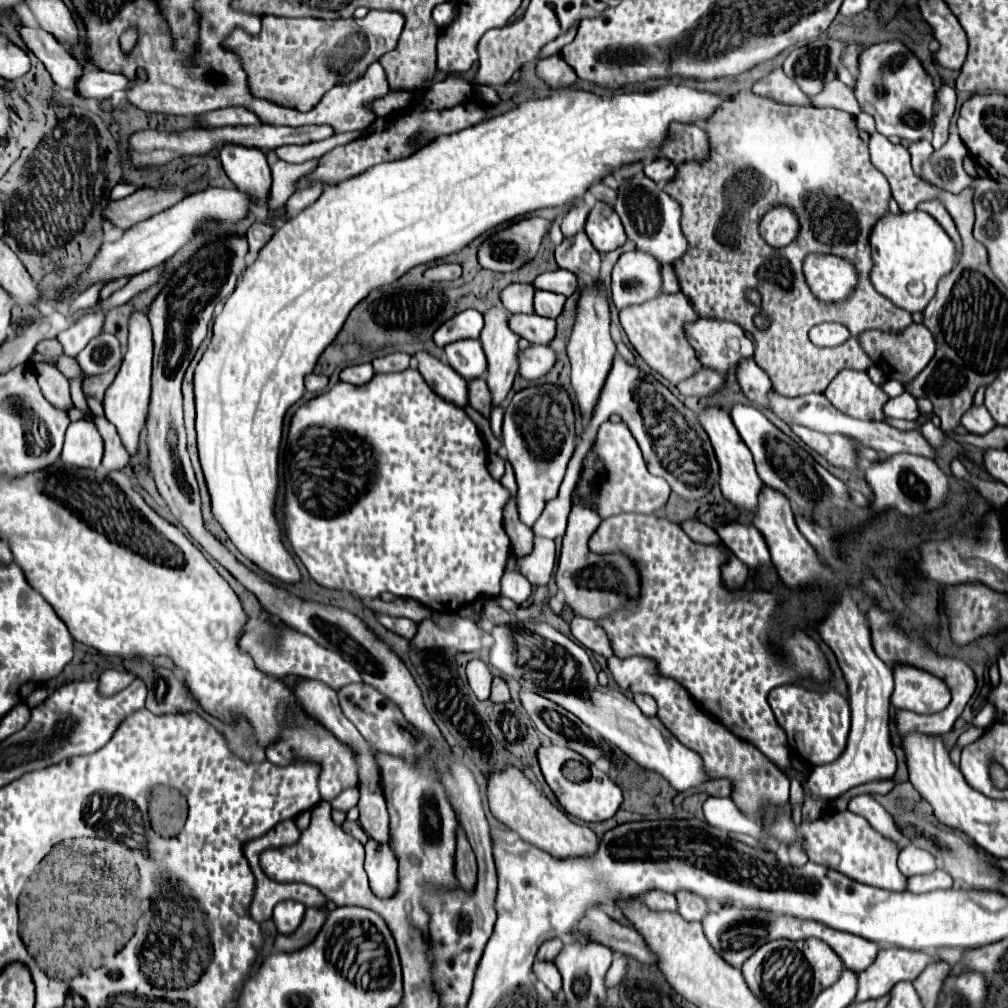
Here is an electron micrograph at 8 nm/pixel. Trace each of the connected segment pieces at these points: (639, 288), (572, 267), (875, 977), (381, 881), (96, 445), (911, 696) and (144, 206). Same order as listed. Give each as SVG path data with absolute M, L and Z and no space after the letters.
M626 252L612 270L612 300L618 310L630 304L642 304L660 294L660 262L648 252Z
M578 232L572 238L564 238L560 246L556 246L556 262L560 268L570 270L574 274L584 272L592 280L600 278L600 254L590 244L586 232Z
M882 948L870 968L858 972L858 992L852 1002L864 1002L870 998L880 998L890 992L890 988L902 980L916 980L928 964L938 962L938 956L924 952L910 952L902 948Z
M376 840L366 842L366 874L370 888L378 898L390 898L398 890L398 858L396 852Z
M86 418L70 422L64 438L62 460L78 468L96 470L102 462L102 454L104 454L104 442L102 436L98 434L96 424Z
M912 666L894 668L894 692L890 696L894 708L912 710L916 714L934 714L948 706L950 690L946 684Z
M140 188L138 192L110 204L110 208L106 208L104 216L106 216L106 220L110 220L112 226L126 230L126 228L132 228L134 224L138 224L140 220L146 220L146 218L170 208L172 204L180 202L184 196L188 196L188 194L180 188L168 188L168 190Z

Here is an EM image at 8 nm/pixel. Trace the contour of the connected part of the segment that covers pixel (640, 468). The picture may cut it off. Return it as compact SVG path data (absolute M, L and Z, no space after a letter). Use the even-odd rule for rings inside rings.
M604 422L598 430L598 438L594 440L594 452L596 458L602 462L602 476L584 504L596 510L598 516L608 518L622 512L654 514L666 504L670 486L662 478L656 478L648 472L638 442L634 440L630 428L626 428L626 422Z

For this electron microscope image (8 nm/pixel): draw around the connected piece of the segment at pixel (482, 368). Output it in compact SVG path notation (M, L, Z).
M458 340L444 346L448 364L466 380L486 374L486 356L478 340Z

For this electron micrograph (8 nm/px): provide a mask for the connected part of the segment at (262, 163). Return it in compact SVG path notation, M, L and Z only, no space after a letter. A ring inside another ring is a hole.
M226 144L220 150L220 160L232 184L242 192L250 192L250 196L254 196L254 204L268 210L272 176L266 154L258 148Z

